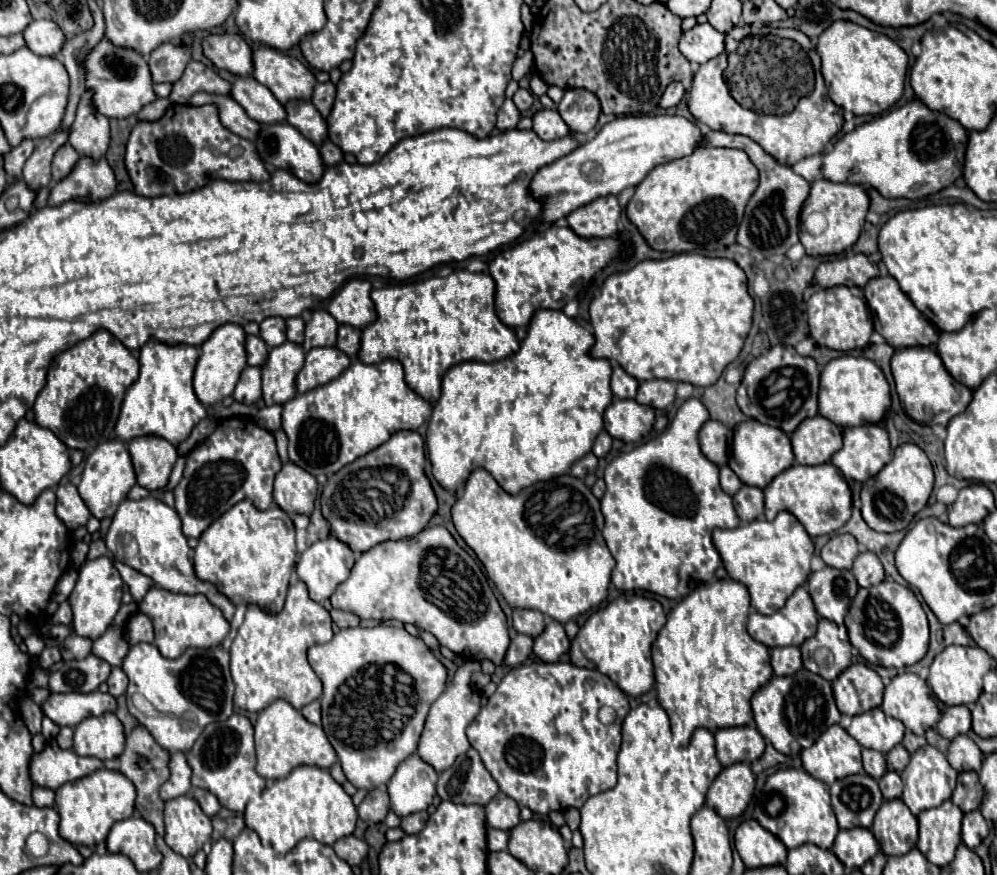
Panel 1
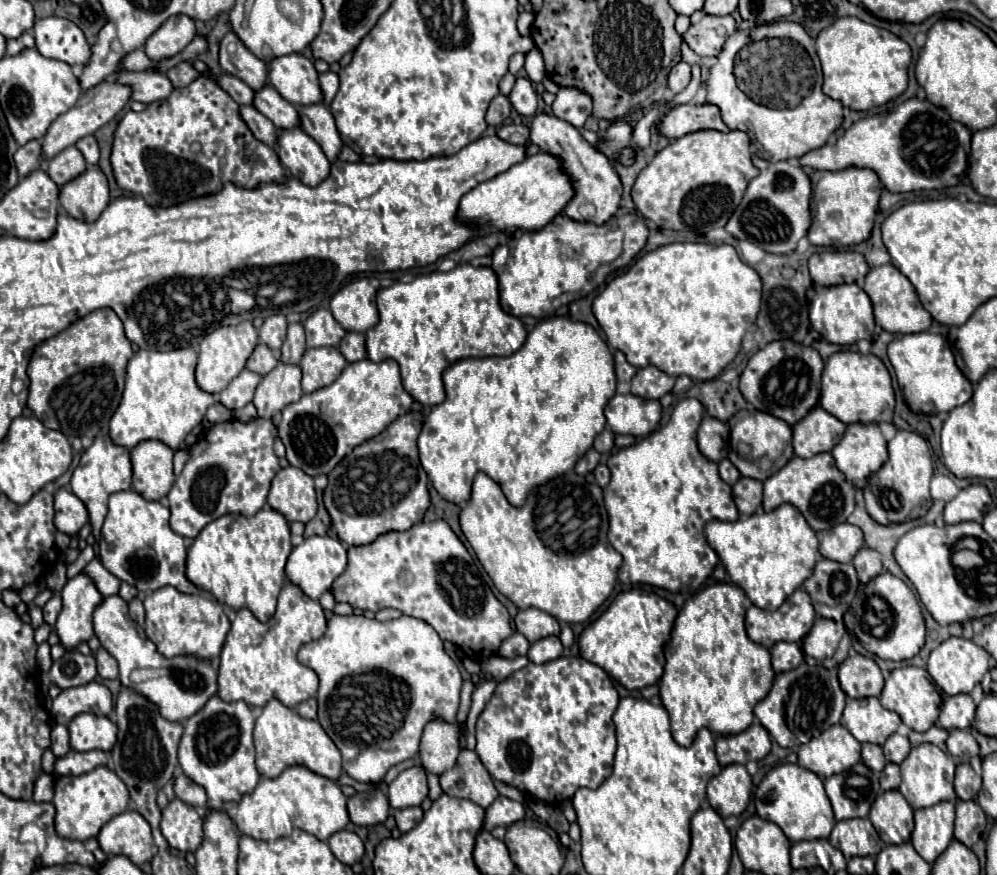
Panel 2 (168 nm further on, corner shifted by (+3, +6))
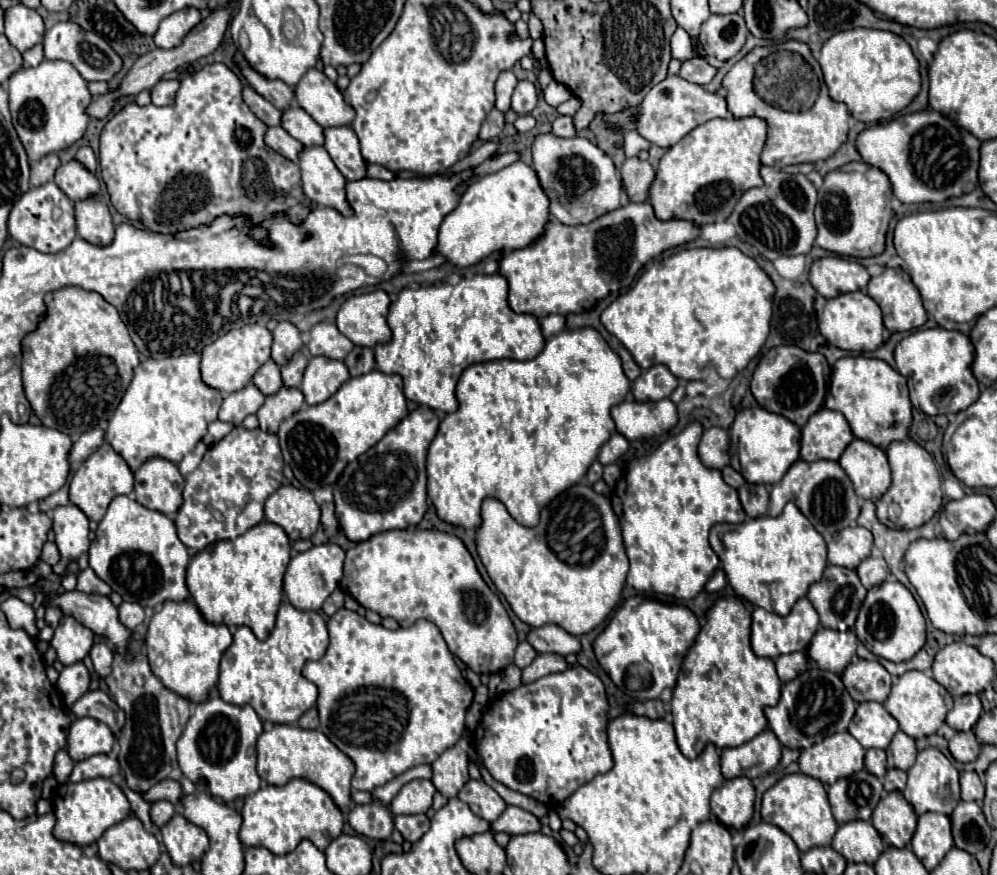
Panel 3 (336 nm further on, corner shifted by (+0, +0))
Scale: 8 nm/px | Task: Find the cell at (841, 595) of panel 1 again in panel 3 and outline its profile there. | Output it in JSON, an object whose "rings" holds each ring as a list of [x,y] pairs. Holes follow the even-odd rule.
{"rings":[[[826,566],[822,580],[810,586],[808,598],[826,628],[848,630],[854,626],[860,604],[866,598],[866,588],[854,570]]]}

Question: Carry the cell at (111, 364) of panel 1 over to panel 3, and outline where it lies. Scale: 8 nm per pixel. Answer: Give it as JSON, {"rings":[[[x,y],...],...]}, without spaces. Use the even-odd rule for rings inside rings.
{"rings":[[[62,288],[46,294],[46,306],[46,318],[36,332],[22,340],[26,398],[44,426],[62,430],[70,438],[94,426],[106,428],[138,366],[138,350],[128,328],[112,304],[82,288]]]}

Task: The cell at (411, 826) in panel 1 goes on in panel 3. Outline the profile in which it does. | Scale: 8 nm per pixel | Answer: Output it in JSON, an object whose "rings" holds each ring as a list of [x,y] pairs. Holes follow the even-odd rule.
{"rings":[[[412,814],[412,816],[394,816],[396,830],[404,836],[408,842],[416,842],[422,838],[422,834],[430,828],[430,820],[426,814]]]}

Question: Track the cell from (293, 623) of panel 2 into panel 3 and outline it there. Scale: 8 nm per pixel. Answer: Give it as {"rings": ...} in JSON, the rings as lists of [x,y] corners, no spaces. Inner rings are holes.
{"rings":[[[288,600],[280,604],[276,626],[266,640],[258,640],[248,626],[238,626],[234,642],[220,662],[220,698],[236,706],[252,706],[260,720],[274,724],[296,724],[316,704],[318,688],[302,676],[306,660],[318,660],[328,648],[326,622],[318,612],[298,610]]]}

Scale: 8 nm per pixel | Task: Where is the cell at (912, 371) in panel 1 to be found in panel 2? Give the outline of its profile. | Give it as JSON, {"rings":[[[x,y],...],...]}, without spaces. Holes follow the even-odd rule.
{"rings":[[[927,330],[917,334],[903,334],[889,344],[887,352],[895,368],[903,396],[913,412],[918,414],[949,412],[965,404],[973,396],[973,386],[957,368],[951,344],[945,334],[933,334]]]}

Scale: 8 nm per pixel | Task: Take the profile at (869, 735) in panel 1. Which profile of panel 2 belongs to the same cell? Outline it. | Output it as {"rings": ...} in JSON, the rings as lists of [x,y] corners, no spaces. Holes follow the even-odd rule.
{"rings":[[[877,698],[847,700],[841,724],[859,740],[871,744],[883,744],[901,724],[901,718],[885,710]]]}

